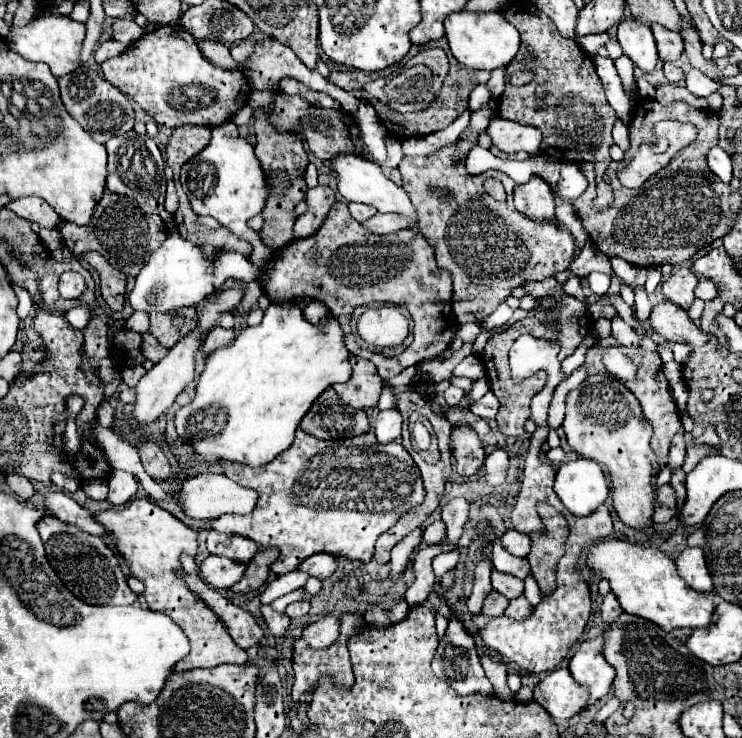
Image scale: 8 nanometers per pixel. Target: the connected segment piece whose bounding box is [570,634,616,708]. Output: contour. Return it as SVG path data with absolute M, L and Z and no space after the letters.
M596 636L592 640L584 640L578 648L578 652L570 660L570 672L590 690L590 704L588 708L604 698L612 686L612 680L616 676L614 668L604 658L604 636Z

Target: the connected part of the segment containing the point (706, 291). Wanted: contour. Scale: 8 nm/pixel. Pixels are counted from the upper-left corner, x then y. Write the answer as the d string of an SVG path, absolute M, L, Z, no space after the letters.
M701 277L695 290L695 297L700 298L700 300L710 300L710 298L714 298L716 293L718 291L714 283L709 279Z

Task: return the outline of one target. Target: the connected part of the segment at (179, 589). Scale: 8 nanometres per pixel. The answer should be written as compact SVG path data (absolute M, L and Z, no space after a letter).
M134 498L132 502L128 502L126 506L122 506L120 510L106 510L106 512L100 512L100 514L94 514L98 516L98 520L112 530L112 538L116 540L116 546L120 550L120 554L124 556L128 568L130 568L130 574L140 578L144 584L146 584L146 590L144 590L144 596L146 596L146 602L150 606L150 610L158 610L158 612L164 612L168 614L170 618L174 618L174 622L178 622L178 626L182 626L184 634L188 636L190 640L190 654L178 662L176 670L194 670L194 668L212 668L212 666L218 666L218 664L246 664L246 650L242 650L228 634L228 630L224 628L224 624L220 622L220 618L206 606L206 602L202 602L200 598L196 598L196 594L192 594L188 590L188 586L184 582L180 582L180 576L178 576L178 570L180 570L180 554L186 552L190 556L196 556L196 538L198 538L198 532L190 526L186 526L184 522L180 522L178 518L174 518L170 512L166 512L164 508L160 508L158 504L154 504L152 500L148 498Z

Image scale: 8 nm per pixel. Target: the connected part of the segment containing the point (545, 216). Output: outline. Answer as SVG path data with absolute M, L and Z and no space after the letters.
M538 176L530 182L520 184L514 192L516 208L530 220L540 224L560 224L556 218L556 200L552 188Z

